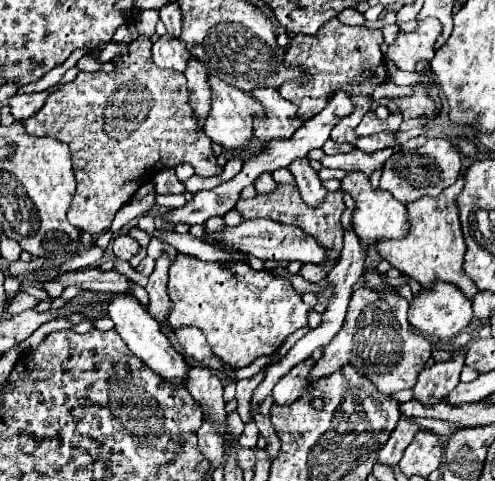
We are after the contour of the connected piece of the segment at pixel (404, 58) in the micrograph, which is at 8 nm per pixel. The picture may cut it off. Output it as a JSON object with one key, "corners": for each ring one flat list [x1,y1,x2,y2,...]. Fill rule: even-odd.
{"corners":[[430,17,420,21,418,29,412,33,400,33,396,43,388,47,386,57,392,59,398,69,414,71,420,61,430,61,434,57,436,39,442,33,442,25,438,19]]}

